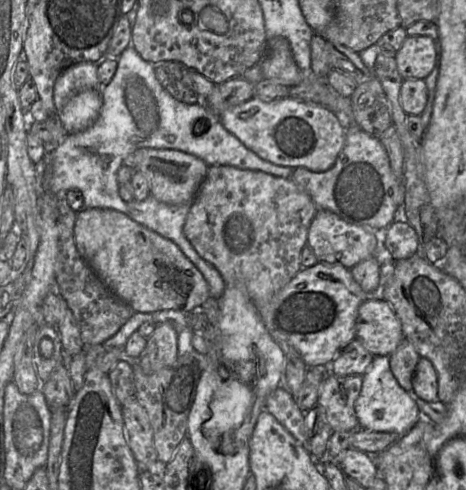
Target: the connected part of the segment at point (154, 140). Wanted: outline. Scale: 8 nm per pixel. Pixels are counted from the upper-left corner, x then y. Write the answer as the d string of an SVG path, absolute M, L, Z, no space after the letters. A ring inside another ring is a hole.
M131 45L119 55L117 63L114 77L108 85L103 87L102 107L93 125L84 131L68 134L51 153L46 154L45 160L41 165L41 170L44 170L45 166L47 167L46 187L56 196L64 196L67 191L72 189L78 190L84 199L84 209L102 208L116 210L127 215L140 225L171 240L202 273L209 285L211 296L218 299L226 287L222 275L212 264L199 256L183 233L183 226L190 210L190 204L169 205L158 201L152 195L143 201L125 202L119 195L119 182L117 180L117 172L120 166L123 165L123 160L137 149L172 149L196 156L208 166L233 166L244 170L262 171L284 179L291 179L294 169L261 159L238 138L228 132L221 124L219 116L211 111L205 103L189 105L174 99L158 82L155 75L155 66L143 60ZM201 119L208 123L206 132L203 132L200 128L200 125L202 125L200 123Z

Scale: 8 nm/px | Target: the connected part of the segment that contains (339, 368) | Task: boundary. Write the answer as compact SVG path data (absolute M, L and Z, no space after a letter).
M355 338L343 347L330 364L330 372L345 376L351 374L363 375L370 366L374 355Z

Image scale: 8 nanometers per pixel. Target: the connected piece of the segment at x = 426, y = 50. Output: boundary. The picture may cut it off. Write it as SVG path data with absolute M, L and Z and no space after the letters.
M408 36L396 53L400 75L405 79L425 79L437 60L438 42L430 36Z

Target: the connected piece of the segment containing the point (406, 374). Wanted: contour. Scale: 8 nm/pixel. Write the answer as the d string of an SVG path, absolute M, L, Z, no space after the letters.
M405 337L390 357L390 368L399 385L406 391L413 390L413 377L420 355Z

